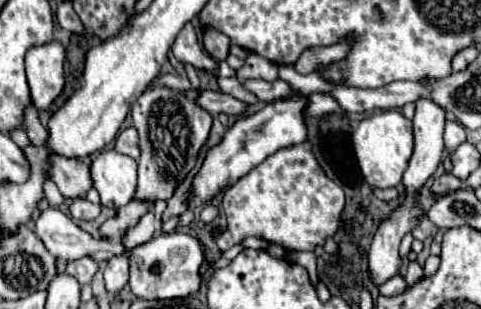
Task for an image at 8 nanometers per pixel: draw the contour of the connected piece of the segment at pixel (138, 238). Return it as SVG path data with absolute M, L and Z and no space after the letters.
M145 214L145 218L141 218L141 222L133 230L129 230L129 234L125 234L123 244L129 248L147 242L149 238L153 238L155 230L157 230L157 222L153 220L153 214Z

